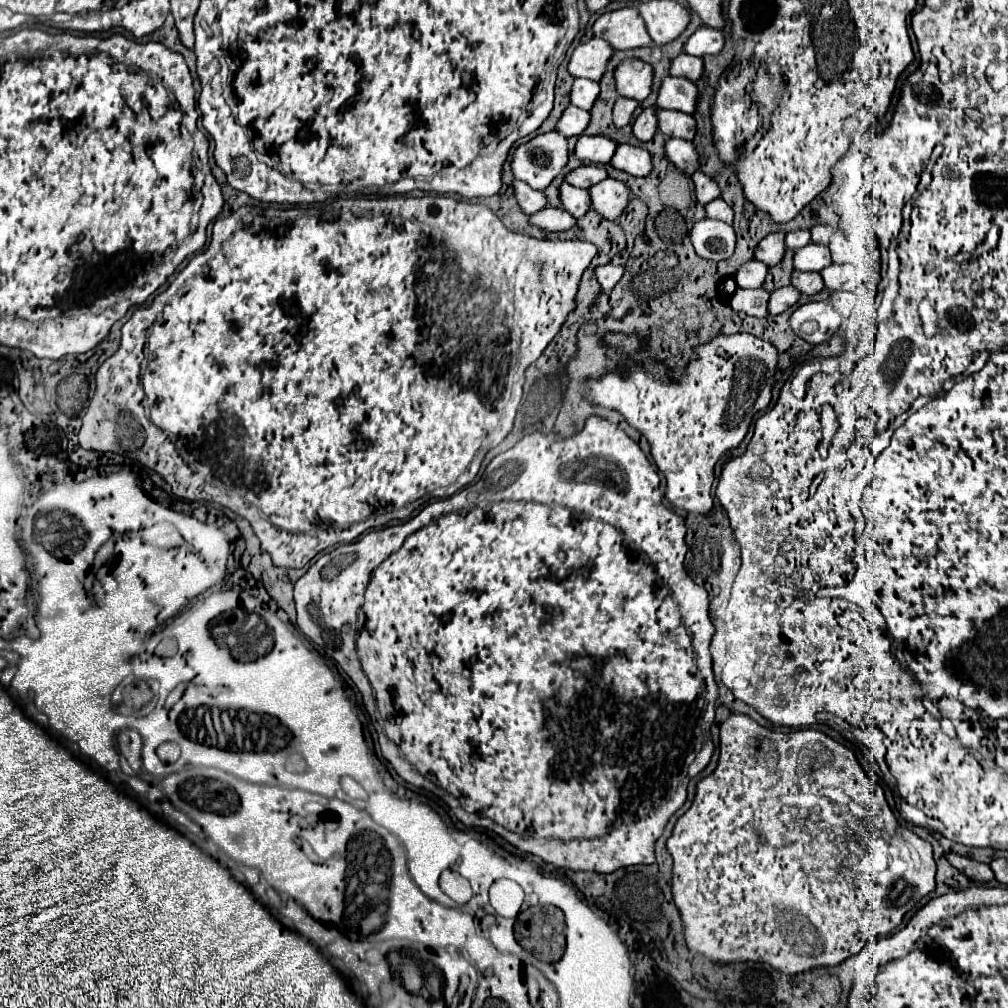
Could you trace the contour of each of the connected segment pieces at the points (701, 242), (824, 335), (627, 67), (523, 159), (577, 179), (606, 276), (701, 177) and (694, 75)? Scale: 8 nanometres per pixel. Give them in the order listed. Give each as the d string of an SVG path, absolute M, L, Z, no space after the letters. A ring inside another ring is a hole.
M703 218L693 224L689 232L691 244L701 258L709 260L727 260L735 248L735 232L729 224L721 220Z
M829 302L799 304L795 308L795 312L789 316L791 330L809 344L827 342L833 336L833 332L839 328L839 324L841 324L841 316L831 308ZM807 322L815 322L817 330L807 334L807 330L805 330Z
M625 58L613 72L617 94L625 98L633 98L637 102L645 100L651 92L653 82L653 68L651 64L637 60L637 58Z
M557 132L537 134L533 140L515 148L511 172L517 180L543 190L567 164L567 140Z
M579 166L575 170L571 170L569 174L565 174L565 182L573 184L577 188L587 188L593 186L597 182L601 182L607 176L607 170L603 166Z
M605 264L605 266L595 268L595 278L597 278L603 292L609 292L621 280L621 276L623 276L623 266Z
M693 172L691 174L691 180L693 180L693 184L695 184L695 196L697 196L697 202L701 202L701 204L707 204L707 202L711 202L711 200L715 200L715 198L719 198L719 186L709 178L709 176L705 176L703 172Z
M679 54L677 58L671 60L671 66L669 66L671 76L683 76L691 82L695 82L701 76L701 72L703 72L703 60L689 54Z

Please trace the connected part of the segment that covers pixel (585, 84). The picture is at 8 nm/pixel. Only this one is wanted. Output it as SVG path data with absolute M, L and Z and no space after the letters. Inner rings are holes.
M575 78L573 88L571 88L571 104L581 110L589 110L593 106L597 94L599 94L597 82L585 80L585 78Z

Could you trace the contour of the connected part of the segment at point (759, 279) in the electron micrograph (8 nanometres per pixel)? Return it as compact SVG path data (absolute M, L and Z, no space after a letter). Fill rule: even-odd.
M749 260L737 270L735 282L739 288L761 288L765 274L767 274L767 266L763 262Z

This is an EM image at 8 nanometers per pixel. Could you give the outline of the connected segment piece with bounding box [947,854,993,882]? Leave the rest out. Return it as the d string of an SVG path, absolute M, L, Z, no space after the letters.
M947 854L947 860L949 860L959 872L963 872L965 876L969 876L969 878L975 880L975 882L991 882L991 880L993 880L991 868L989 868L987 864L983 864L983 862L977 862L977 860L959 856L959 854Z

